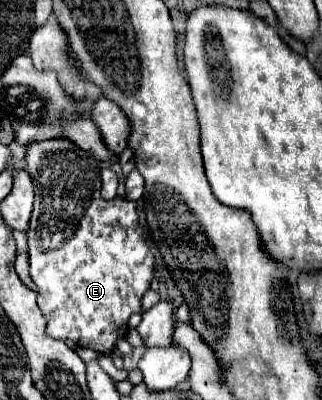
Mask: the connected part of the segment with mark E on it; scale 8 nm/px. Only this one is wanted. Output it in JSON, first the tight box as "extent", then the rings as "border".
{"extent":[26,138,156,354],"border":[[[66,138],[42,140],[42,142],[36,142],[36,144],[30,144],[26,148],[26,170],[32,176],[32,182],[34,182],[34,188],[36,188],[34,212],[32,212],[30,228],[26,232],[28,234],[28,246],[30,246],[30,276],[38,284],[38,306],[40,306],[42,314],[48,320],[48,336],[58,338],[58,340],[74,340],[78,346],[92,348],[92,350],[96,350],[100,354],[108,354],[108,352],[112,352],[116,348],[116,342],[126,336],[126,332],[128,332],[128,318],[132,314],[140,314],[142,312],[142,296],[150,290],[150,282],[154,278],[156,260],[154,260],[154,254],[148,248],[142,224],[138,222],[136,202],[124,200],[120,196],[112,198],[112,200],[104,200],[100,196],[100,164],[96,162],[96,158],[88,156],[88,152],[80,150],[74,142],[70,142]]]}

